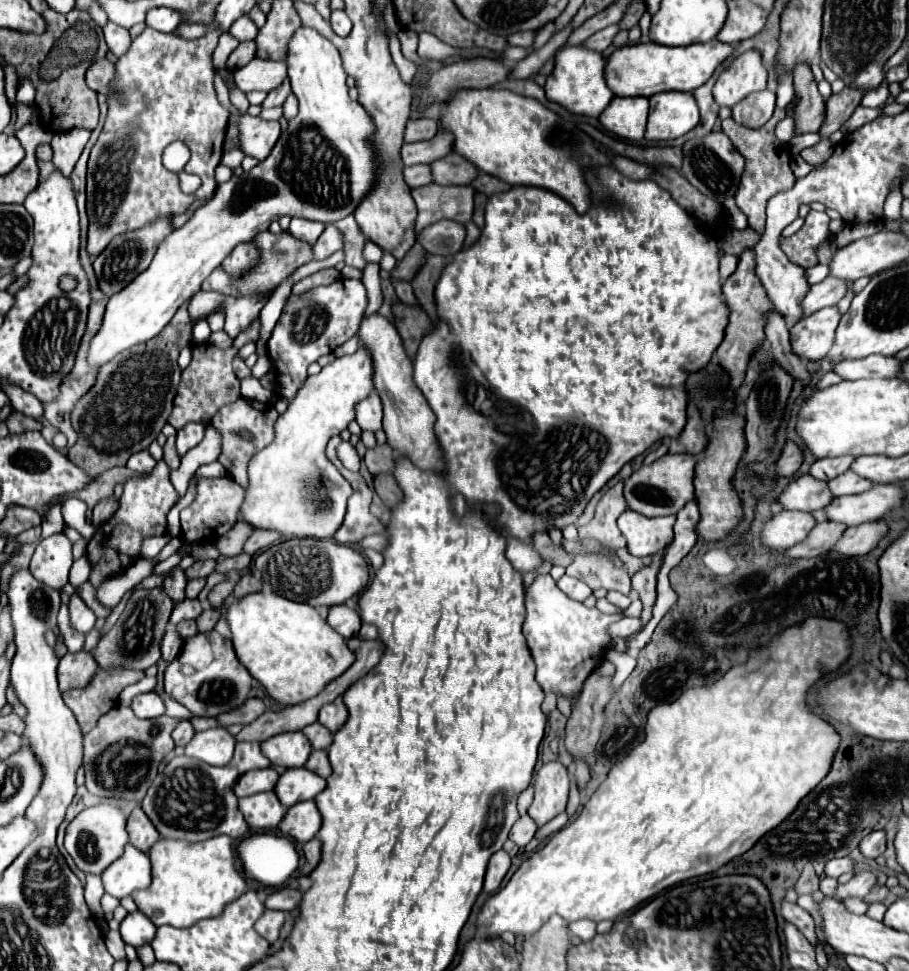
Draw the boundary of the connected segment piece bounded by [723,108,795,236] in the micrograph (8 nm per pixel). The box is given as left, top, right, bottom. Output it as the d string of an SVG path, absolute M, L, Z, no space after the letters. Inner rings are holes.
M775 108L771 120L765 126L757 128L757 130L737 124L733 118L723 120L723 132L731 138L733 146L745 158L745 170L743 170L743 178L741 178L739 190L735 194L735 202L741 208L741 212L747 216L749 226L759 236L765 232L765 206L767 206L767 200L771 196L775 196L777 192L789 190L795 184L795 176L793 176L791 166L789 166L789 162L791 162L791 150L789 150L789 146L781 144L775 138L775 124L779 120L783 120L783 118L785 118L785 110L783 108Z

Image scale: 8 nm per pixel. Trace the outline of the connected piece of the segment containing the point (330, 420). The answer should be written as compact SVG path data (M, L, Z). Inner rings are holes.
M359 346L355 354L335 358L317 376L309 376L305 380L303 388L299 388L297 396L291 400L287 412L283 412L275 422L275 440L267 448L257 452L249 462L249 486L245 490L245 502L241 506L241 514L247 522L251 522L255 528L279 530L285 536L333 538L333 534L343 524L347 500L353 488L327 460L325 446L331 436L337 436L349 426L351 420L355 420L355 404L359 400L365 400L373 390L373 360L363 346Z

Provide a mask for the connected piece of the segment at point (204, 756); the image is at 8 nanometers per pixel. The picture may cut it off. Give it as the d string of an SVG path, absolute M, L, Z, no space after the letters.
M215 726L197 732L193 740L185 746L185 754L199 758L211 766L225 766L233 758L233 748L237 740L227 732L227 728Z

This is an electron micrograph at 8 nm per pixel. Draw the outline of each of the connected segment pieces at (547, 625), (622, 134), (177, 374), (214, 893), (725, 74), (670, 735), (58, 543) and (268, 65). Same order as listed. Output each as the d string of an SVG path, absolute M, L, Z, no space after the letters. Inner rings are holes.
M537 574L529 586L527 598L527 618L523 624L523 634L527 638L529 650L537 664L537 682L543 690L555 690L557 694L569 696L577 702L587 676L593 672L599 660L603 660L611 639L607 629L611 622L619 620L617 614L603 614L597 608L587 608L581 602L571 600L563 594L549 574Z
M615 96L611 104L601 112L599 122L605 130L617 134L619 138L627 138L633 142L643 140L645 124L649 114L649 100L643 96L619 98Z
M183 304L155 340L137 344L115 356L115 360L109 360L101 368L95 386L77 402L71 422L79 440L69 448L67 456L73 464L91 474L91 478L109 468L125 466L127 458L145 450L167 424L181 380L181 370L177 366L179 346L185 348L191 342L191 328L193 322L187 314L187 304Z
M215 836L203 844L159 838L149 852L153 866L153 880L147 890L133 892L139 912L143 912L155 926L193 926L203 918L219 916L227 902L245 892L245 880L235 868L235 854L229 836Z
M747 50L739 54L717 78L713 96L719 106L735 106L749 92L765 90L767 68L759 50Z
M811 616L811 620L805 620L803 624L797 624L795 628L787 628L787 632L779 632L779 636L775 640L771 640L771 644L767 644L767 648L759 648L759 652L755 652L755 656L751 656L751 660L747 660L747 664L737 664L735 668L731 668L731 672L725 672L725 676L721 676L715 684L707 684L703 688L689 688L687 692L683 692L683 696L679 696L671 704L667 702L667 704L659 704L659 706L651 708L647 714L647 728L645 728L643 744L635 746L619 764L615 764L615 768L611 768L605 782L597 788L597 792L591 796L591 800L583 806L577 820L573 820L569 826L565 826L557 834L553 834L545 842L543 848L533 852L519 866L519 870L511 876L507 886L501 888L499 892L495 892L485 902L485 906L479 914L477 926L485 928L489 938L495 938L495 936L501 936L503 932L513 932L513 934L521 934L521 936L533 934L553 914L563 916L567 922L575 922L581 918L589 918L595 922L617 920L623 914L637 908L639 904L643 904L647 898L663 892L665 888L671 888L693 876L703 876L703 874L715 872L723 864L727 864L733 858L751 850L753 844L759 842L759 838L763 838L771 828L777 828L783 820L787 820L787 816L791 816L791 812L795 812L795 808L799 806L799 800L803 800L803 796L807 796L807 792L811 792L811 788L815 788L823 780L823 776L827 776L827 770L831 770L831 760L839 748L841 736L829 722L825 722L821 716L811 712L811 708L807 704L807 692L819 678L823 678L829 672L837 672L839 666L849 660L851 650L853 650L853 642L851 642L847 628L843 628L843 622Z
M59 532L37 544L29 570L39 582L47 584L49 588L61 590L67 584L71 564L71 542L63 532Z
M255 58L247 66L233 70L233 80L241 92L268 92L277 88L285 76L287 76L285 60Z

